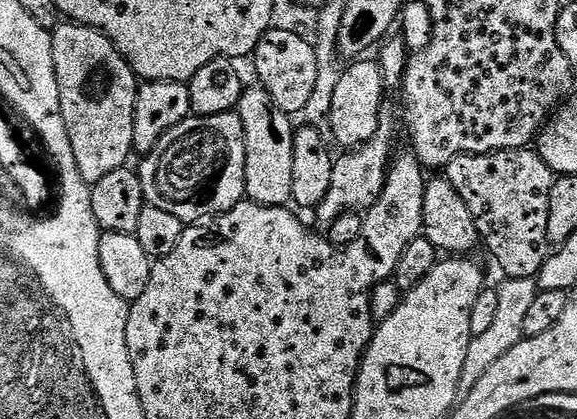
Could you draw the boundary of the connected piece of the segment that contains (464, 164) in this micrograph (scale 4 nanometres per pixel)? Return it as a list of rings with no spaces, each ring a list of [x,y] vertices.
[[[532,148],[508,149],[498,153],[463,153],[456,157],[443,170],[444,176],[463,195],[463,203],[467,203],[471,215],[475,219],[475,227],[479,227],[482,246],[497,260],[506,278],[536,278],[543,263],[551,252],[551,242],[547,235],[547,215],[551,215],[551,191],[555,174],[547,163]]]

